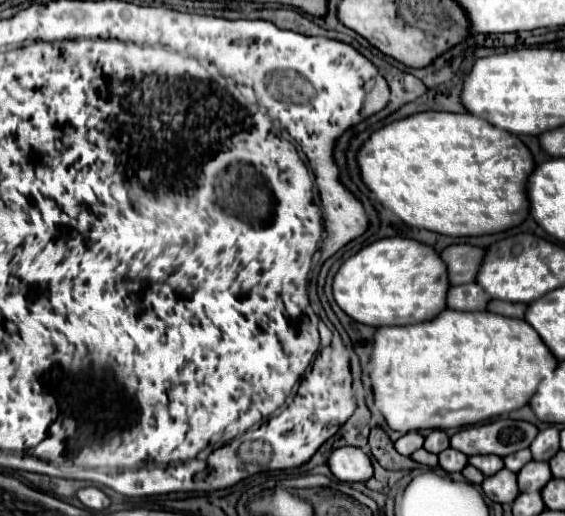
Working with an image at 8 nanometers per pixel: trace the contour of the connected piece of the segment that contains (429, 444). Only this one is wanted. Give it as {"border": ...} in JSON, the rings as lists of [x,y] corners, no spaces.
{"border":[[[433,430],[427,438],[425,438],[425,446],[423,446],[427,452],[433,452],[433,454],[439,454],[443,450],[449,448],[449,436],[443,432],[443,430]]]}

